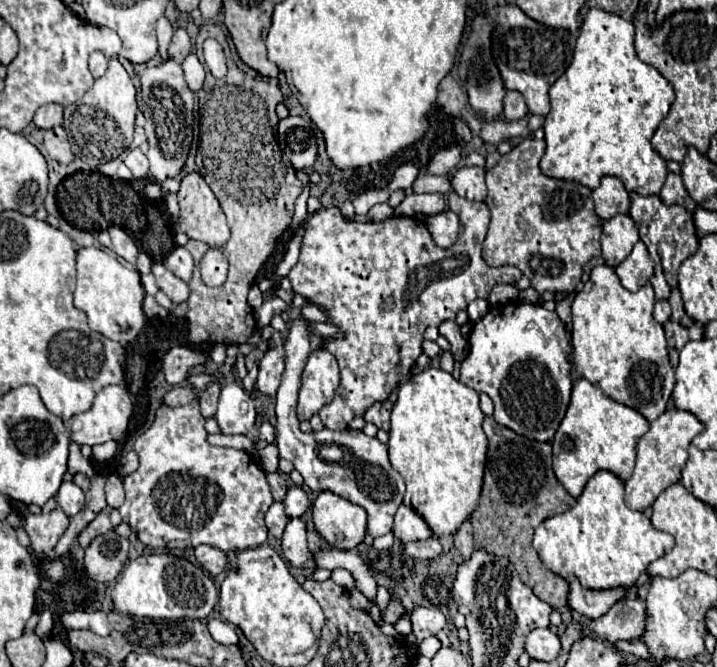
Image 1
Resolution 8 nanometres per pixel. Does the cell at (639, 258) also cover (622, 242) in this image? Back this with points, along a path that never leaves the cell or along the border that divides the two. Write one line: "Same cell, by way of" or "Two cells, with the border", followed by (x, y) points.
Two cells, with the border (613, 266), (620, 264), (620, 261), (625, 260), (625, 258), (628, 256), (628, 253), (631, 253), (633, 246), (640, 239)

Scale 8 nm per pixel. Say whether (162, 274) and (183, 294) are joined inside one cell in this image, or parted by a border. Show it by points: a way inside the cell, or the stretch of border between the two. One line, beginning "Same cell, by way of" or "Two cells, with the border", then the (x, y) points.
Same cell, by way of (175, 281)

